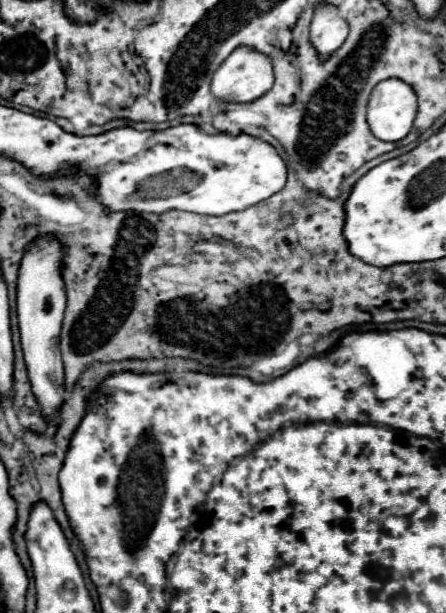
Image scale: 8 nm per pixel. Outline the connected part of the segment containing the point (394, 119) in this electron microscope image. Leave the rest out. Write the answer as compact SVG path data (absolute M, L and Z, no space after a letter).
M391 77L379 81L373 87L367 105L367 123L377 139L403 139L411 131L415 115L417 95L413 93L411 85L405 85L405 81Z

